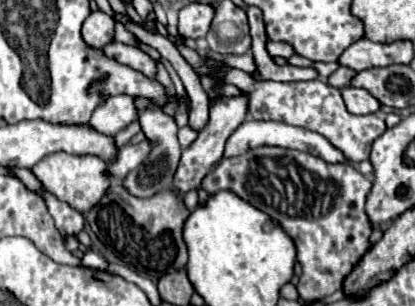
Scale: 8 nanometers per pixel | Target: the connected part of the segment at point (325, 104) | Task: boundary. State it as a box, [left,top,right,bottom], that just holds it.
[218,69,386,165]

